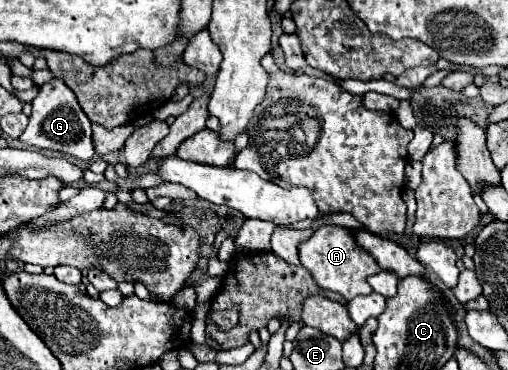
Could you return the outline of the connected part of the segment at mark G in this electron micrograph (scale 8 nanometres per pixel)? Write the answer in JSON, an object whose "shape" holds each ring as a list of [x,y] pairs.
{"shape":[[[51,78],[47,84],[39,88],[37,98],[33,100],[33,114],[19,140],[27,146],[49,148],[49,150],[69,154],[77,160],[93,160],[95,156],[95,146],[91,140],[91,122],[81,112],[71,88],[59,78]]]}

